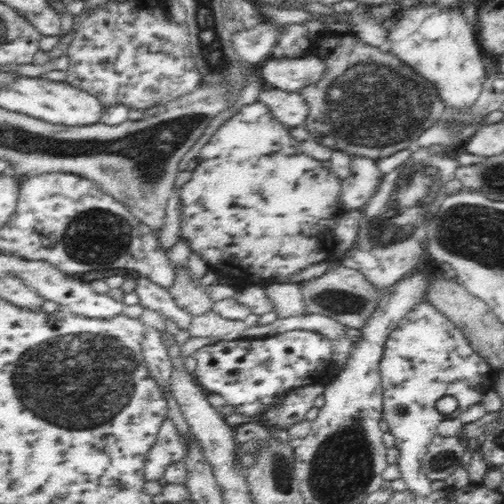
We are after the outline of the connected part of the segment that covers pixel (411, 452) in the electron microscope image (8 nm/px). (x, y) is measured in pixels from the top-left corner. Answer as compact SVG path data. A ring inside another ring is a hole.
M420 305L420 310L424 312L426 322L404 320L397 324L392 334L388 334L379 369L383 388L383 418L390 426L388 438L402 481L406 482L407 492L411 495L433 496L435 493L430 488L431 481L422 467L428 446L437 436L437 428L444 419L458 418L470 405L490 401L494 368L470 346L458 327L448 322L448 318L444 318L434 306Z

